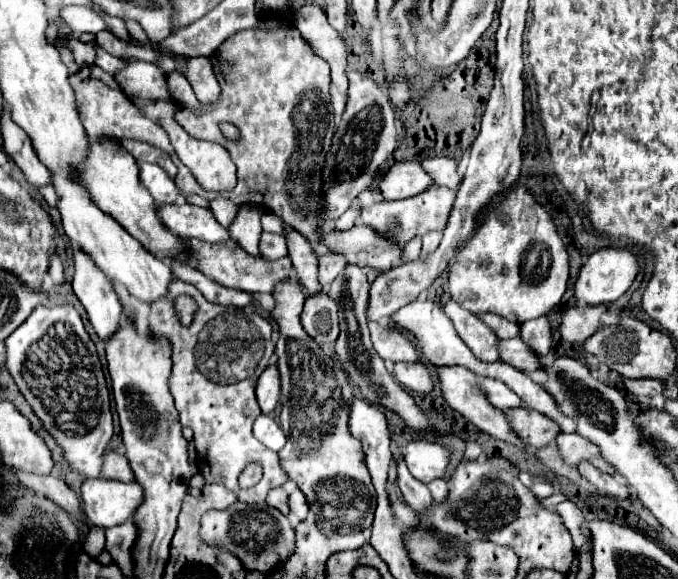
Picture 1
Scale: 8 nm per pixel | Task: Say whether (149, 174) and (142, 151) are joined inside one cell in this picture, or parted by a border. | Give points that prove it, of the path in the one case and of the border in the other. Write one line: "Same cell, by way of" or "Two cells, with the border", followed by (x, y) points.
Two cells, with the border (138, 162), (149, 162), (152, 164), (157, 164), (159, 167), (162, 167), (167, 172), (167, 175), (171, 179), (174, 179)

